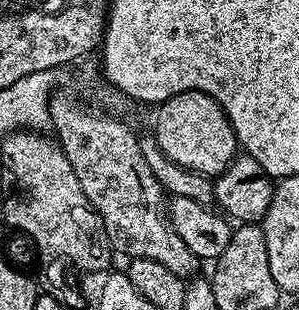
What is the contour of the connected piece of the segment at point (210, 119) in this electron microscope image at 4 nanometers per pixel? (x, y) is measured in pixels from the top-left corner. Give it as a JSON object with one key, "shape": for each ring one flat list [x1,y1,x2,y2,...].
{"shape":[[181,92,175,96,170,96,160,105,157,105,158,117,154,120,152,135,158,140,160,150,180,166,191,168,201,176,215,178,225,170,226,166,233,162,239,155,240,145,224,110,208,94,203,92]]}

